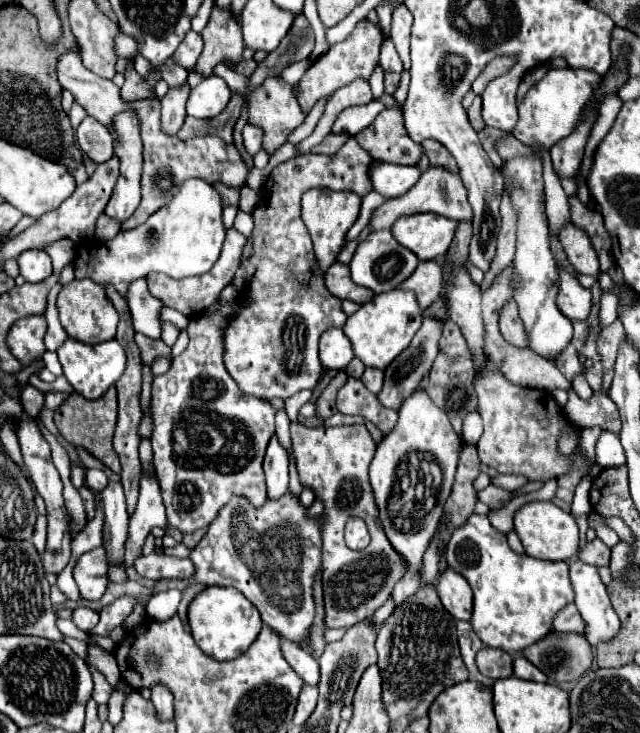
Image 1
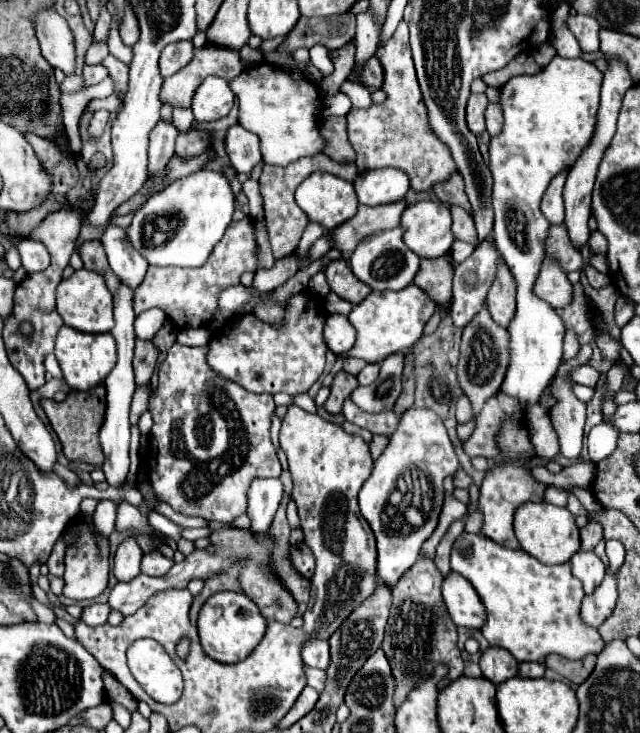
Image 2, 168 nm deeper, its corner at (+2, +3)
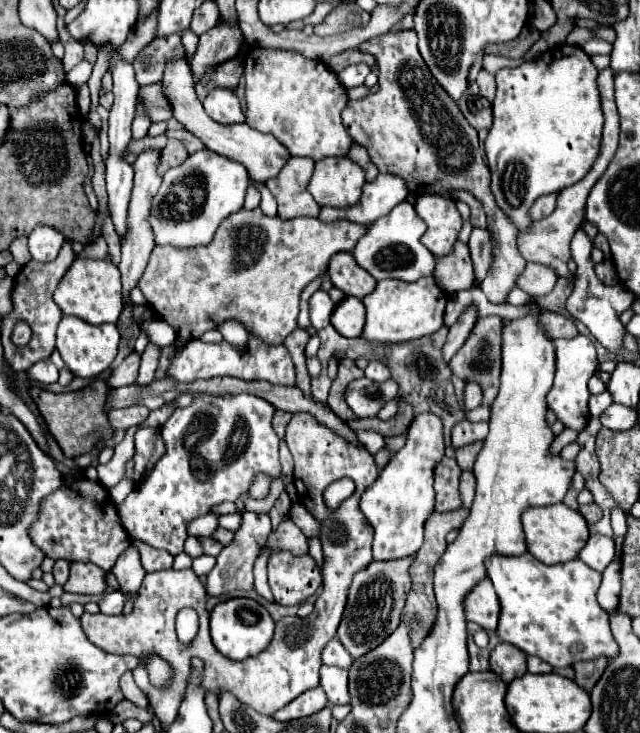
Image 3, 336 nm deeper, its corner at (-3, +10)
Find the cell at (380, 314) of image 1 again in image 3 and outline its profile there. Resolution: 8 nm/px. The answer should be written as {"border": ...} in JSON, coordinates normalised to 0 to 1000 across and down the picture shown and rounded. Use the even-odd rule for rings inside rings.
{"border":[[[678,377],[656,379],[653,385],[594,382],[566,412],[572,417],[572,445],[566,453],[572,464],[634,467],[678,456],[691,447],[700,401],[681,387]]]}

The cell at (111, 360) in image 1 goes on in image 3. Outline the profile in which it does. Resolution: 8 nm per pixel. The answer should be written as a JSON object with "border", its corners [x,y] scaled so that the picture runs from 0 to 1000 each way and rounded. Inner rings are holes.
{"border":[[[97,431],[91,453],[88,453],[88,475],[97,483],[103,502],[125,516],[150,516],[153,510],[169,505],[184,483],[184,467],[188,467],[188,453],[181,442],[144,445],[116,431]]]}

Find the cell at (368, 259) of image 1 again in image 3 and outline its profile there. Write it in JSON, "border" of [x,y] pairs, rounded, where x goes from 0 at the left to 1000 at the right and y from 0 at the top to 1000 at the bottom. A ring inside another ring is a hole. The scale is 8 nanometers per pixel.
{"border":[[[631,273],[622,281],[616,281],[603,295],[591,297],[584,306],[575,308],[572,319],[559,327],[550,349],[588,382],[622,379],[634,385],[650,385],[659,377],[672,377],[681,360],[678,347],[656,330],[663,317],[666,303],[650,292],[647,281]]]}

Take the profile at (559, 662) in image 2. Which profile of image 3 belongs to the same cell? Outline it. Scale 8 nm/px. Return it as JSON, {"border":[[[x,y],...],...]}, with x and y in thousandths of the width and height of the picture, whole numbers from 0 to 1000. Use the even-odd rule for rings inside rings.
{"border":[[[931,898],[931,900],[922,900],[922,903],[900,903],[900,906],[897,906],[900,930],[903,930],[909,939],[925,941],[925,939],[931,936],[934,925],[941,922],[947,906],[950,906],[947,898]]]}

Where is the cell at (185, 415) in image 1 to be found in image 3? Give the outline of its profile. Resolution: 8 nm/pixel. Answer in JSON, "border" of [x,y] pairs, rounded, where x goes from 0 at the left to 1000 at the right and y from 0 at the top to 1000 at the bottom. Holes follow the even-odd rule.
{"border":[[[394,538],[372,540],[306,540],[294,557],[275,557],[266,573],[250,584],[250,595],[256,600],[259,617],[241,633],[241,638],[209,663],[209,668],[197,677],[191,690],[184,690],[188,709],[200,726],[200,731],[216,734],[241,748],[263,750],[269,759],[288,750],[288,737],[294,734],[294,712],[328,701],[338,688],[353,682],[369,685],[378,674],[388,671],[400,647],[434,649],[438,628],[434,628],[434,595],[425,587],[428,554],[413,543]]]}

